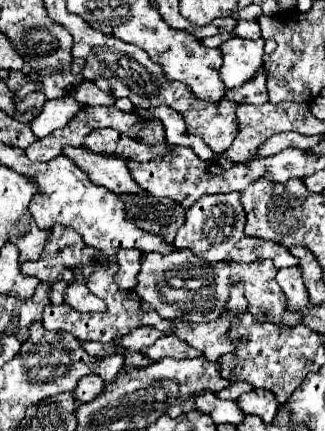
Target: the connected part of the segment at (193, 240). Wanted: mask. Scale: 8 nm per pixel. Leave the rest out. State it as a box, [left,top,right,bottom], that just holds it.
[175,192,299,268]

